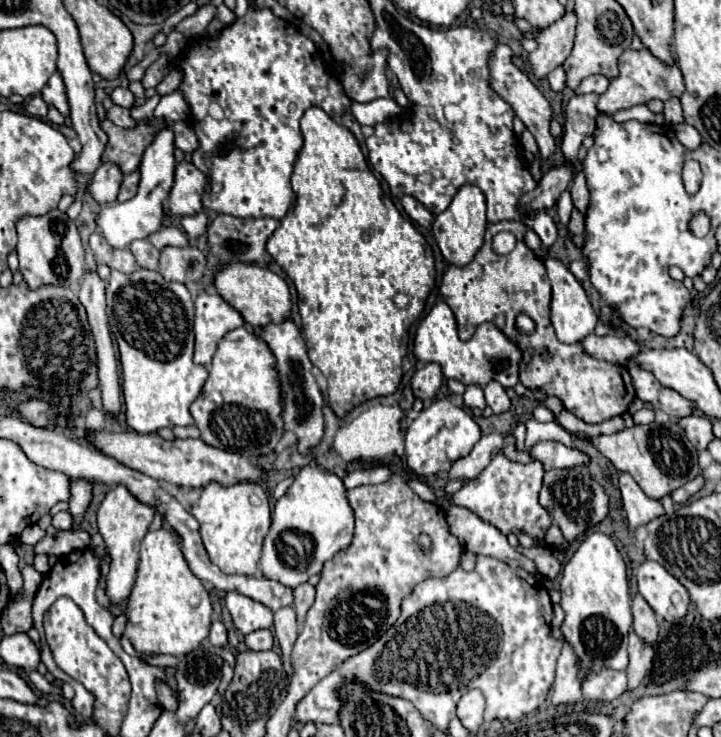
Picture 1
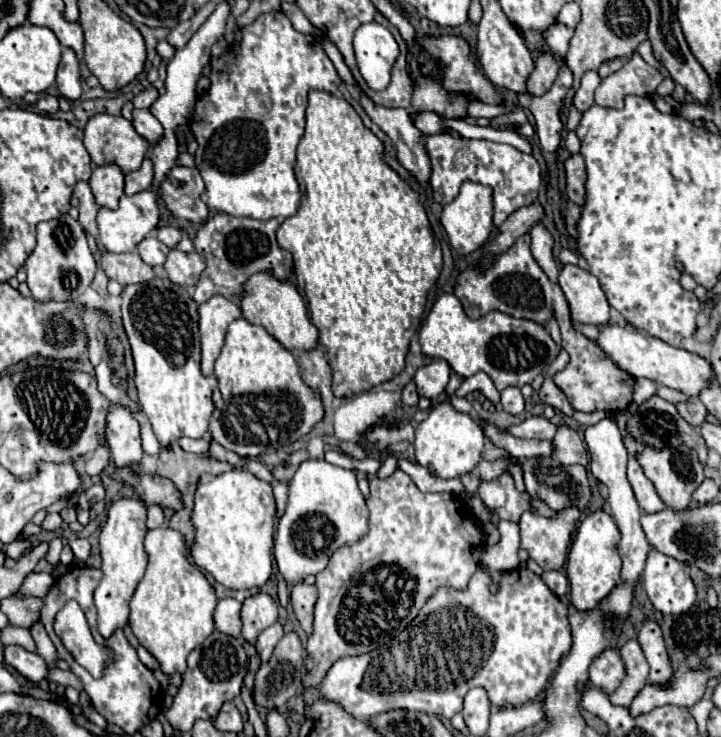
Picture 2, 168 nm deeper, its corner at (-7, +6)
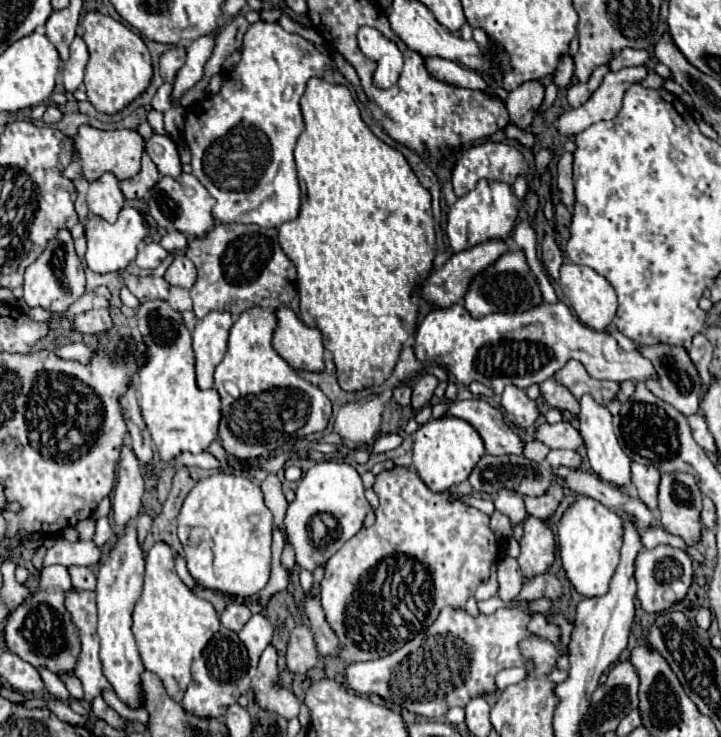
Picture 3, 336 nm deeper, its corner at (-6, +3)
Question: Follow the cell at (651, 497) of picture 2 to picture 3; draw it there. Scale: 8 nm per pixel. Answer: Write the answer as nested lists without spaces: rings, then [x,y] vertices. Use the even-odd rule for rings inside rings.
[[[631,463],[631,481],[635,485],[637,497],[647,505],[651,513],[657,513],[657,487],[661,481],[661,473],[653,465]]]

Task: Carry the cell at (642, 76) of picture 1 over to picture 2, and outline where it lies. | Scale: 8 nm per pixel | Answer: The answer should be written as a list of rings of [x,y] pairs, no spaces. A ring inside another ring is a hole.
[[[634,52],[632,58],[618,72],[602,80],[596,90],[596,104],[620,110],[626,96],[652,96],[664,78],[664,72],[646,64],[642,56]]]

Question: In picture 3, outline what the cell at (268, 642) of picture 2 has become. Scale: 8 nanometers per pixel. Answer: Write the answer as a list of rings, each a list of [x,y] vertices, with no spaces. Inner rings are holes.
[[[273,645],[263,651],[251,689],[255,693],[255,703],[261,709],[279,713],[287,721],[299,715],[299,699],[295,693],[277,685],[277,653]]]

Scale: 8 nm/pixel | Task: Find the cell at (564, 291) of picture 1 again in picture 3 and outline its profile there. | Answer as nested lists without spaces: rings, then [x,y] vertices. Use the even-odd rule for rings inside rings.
[[[569,261],[569,263],[561,265],[559,287],[563,289],[565,299],[569,301],[569,305],[577,313],[579,321],[583,321],[583,325],[587,325],[591,329],[597,329],[597,331],[603,331],[603,329],[609,327],[609,323],[613,321],[613,317],[617,313],[617,295],[615,295],[613,287],[609,285],[609,281],[605,277],[601,277],[591,267],[577,265],[577,263]]]

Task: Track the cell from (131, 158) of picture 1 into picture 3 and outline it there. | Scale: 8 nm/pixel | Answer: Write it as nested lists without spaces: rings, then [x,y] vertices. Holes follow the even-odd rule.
[[[81,125],[75,137],[75,149],[81,159],[81,175],[87,181],[99,179],[103,173],[113,173],[119,181],[133,177],[141,167],[141,153],[145,149],[143,139],[137,131],[117,129],[117,131],[99,131],[89,125]]]

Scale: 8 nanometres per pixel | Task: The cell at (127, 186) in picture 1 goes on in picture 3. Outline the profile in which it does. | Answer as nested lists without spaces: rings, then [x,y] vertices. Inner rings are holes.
[[[143,153],[141,171],[135,177],[125,179],[121,183],[121,191],[127,199],[141,199],[155,185],[157,179],[159,179],[159,171],[157,171],[155,163],[151,161],[151,157],[147,153]]]

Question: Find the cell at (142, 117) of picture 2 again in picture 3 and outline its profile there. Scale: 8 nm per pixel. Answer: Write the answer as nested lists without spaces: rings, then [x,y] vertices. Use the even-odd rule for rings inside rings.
[[[153,135],[147,141],[145,151],[153,159],[153,163],[157,165],[157,169],[161,171],[161,175],[177,179],[183,173],[177,147],[175,147],[175,143],[169,137],[165,137],[165,135]]]

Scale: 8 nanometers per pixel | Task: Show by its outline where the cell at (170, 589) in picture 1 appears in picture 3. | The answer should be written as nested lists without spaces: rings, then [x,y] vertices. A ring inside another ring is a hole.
[[[155,543],[145,559],[145,585],[133,613],[133,635],[145,669],[161,679],[171,699],[183,699],[191,683],[191,663],[217,631],[219,615],[213,605],[193,595],[177,577],[173,549],[165,543]]]

